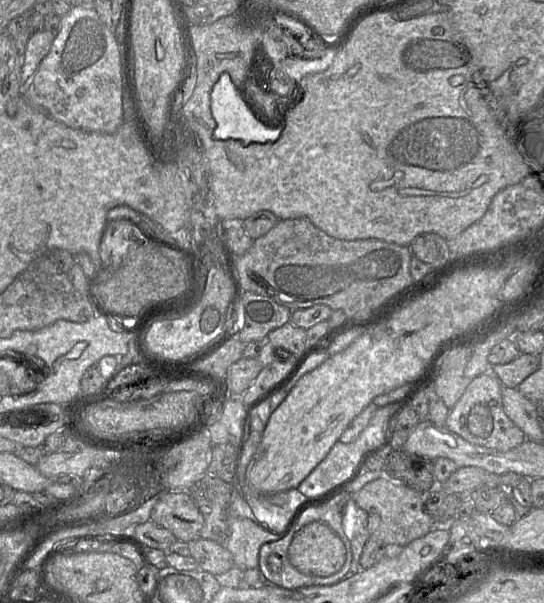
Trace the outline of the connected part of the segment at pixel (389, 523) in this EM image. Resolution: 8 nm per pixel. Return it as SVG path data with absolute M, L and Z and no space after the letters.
M385 476L367 483L354 494L354 500L367 515L369 538L381 540L385 545L404 547L427 535L436 526L424 509L424 495Z

